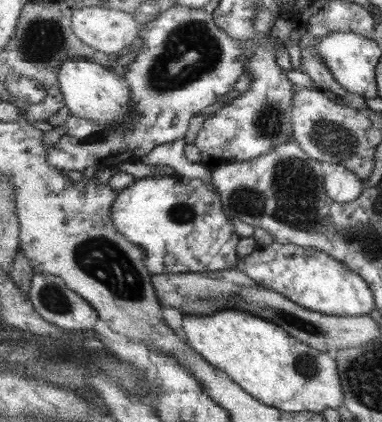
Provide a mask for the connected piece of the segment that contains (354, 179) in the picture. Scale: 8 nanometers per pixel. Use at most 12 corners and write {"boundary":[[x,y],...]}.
{"boundary":[[343,165],[325,176],[328,195],[351,202],[365,181]]}

